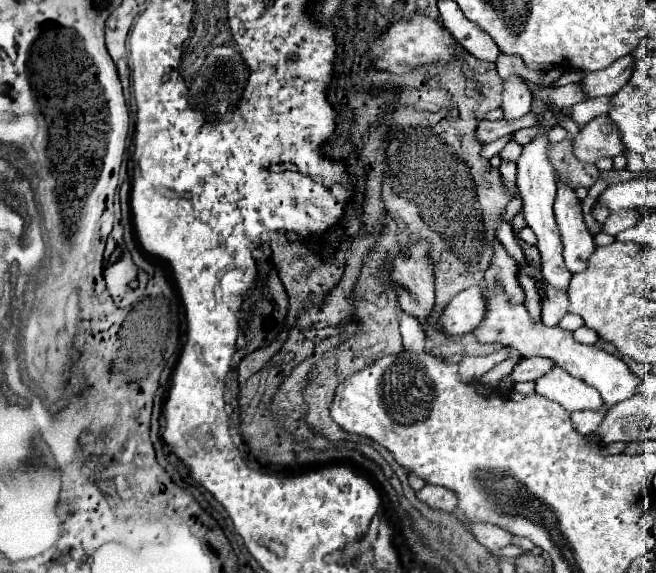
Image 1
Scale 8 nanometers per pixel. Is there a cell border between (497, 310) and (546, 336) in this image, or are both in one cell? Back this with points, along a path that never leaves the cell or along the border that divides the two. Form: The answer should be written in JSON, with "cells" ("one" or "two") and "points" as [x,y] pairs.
{"cells":"one","points":[[520,326]]}

